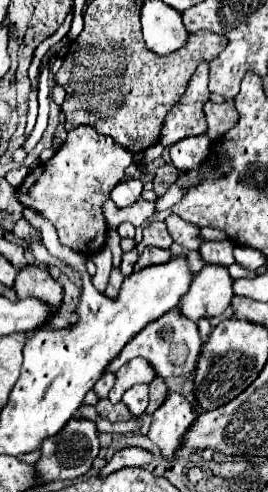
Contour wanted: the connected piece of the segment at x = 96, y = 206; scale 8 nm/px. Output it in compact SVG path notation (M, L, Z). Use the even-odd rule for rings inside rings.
M79 126L67 134L63 146L47 164L39 164L29 172L17 190L17 196L23 206L33 208L53 222L59 232L59 240L65 246L85 256L93 256L107 240L103 202L109 200L113 186L123 180L129 164L133 164L133 154L129 150L87 126Z

